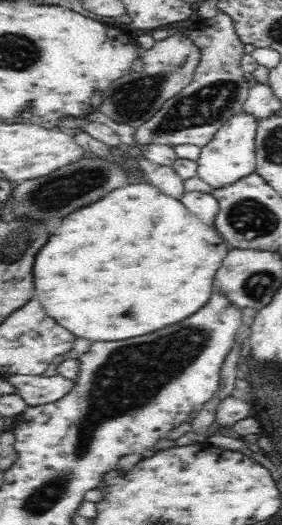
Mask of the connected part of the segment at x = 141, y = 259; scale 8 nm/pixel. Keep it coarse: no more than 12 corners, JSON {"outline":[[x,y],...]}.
{"outline":[[129,184],[39,249],[35,295],[121,341],[201,309],[231,247]]}

